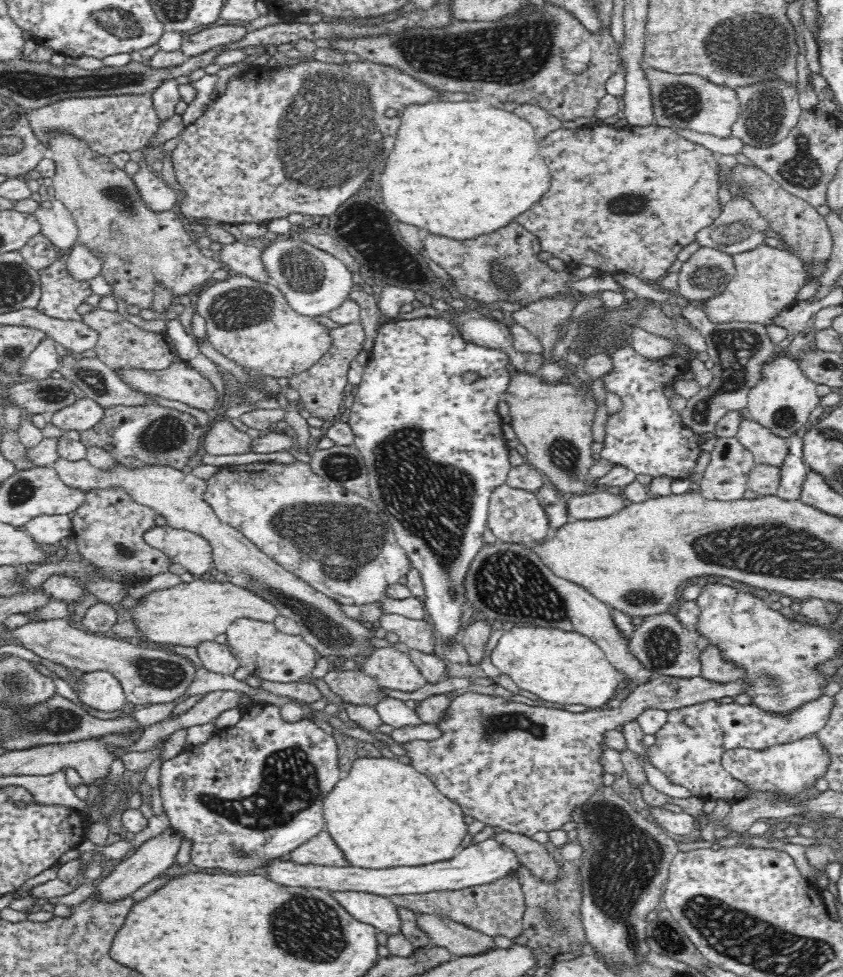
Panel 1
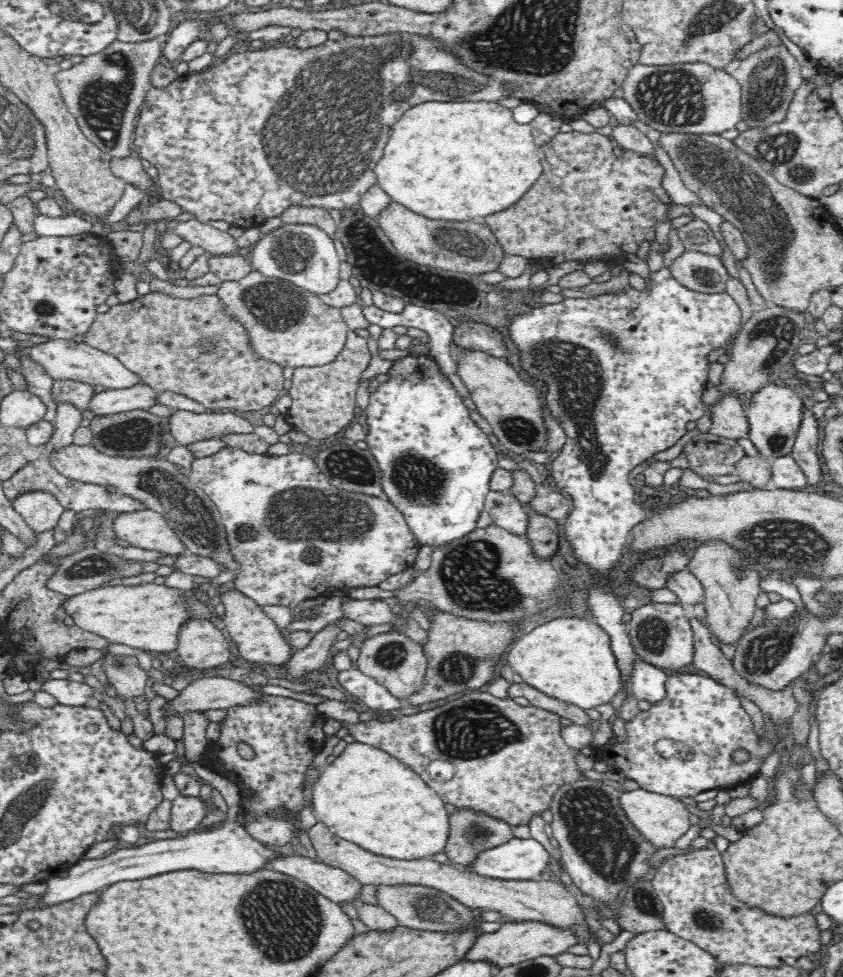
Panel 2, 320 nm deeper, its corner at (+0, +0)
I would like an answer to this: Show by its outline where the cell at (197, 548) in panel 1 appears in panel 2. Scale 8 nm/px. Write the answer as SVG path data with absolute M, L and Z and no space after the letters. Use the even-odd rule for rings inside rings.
M146 508L132 514L123 513L115 521L115 528L116 534L134 547L154 550L166 556L178 556L186 552L186 545L180 540L175 526Z

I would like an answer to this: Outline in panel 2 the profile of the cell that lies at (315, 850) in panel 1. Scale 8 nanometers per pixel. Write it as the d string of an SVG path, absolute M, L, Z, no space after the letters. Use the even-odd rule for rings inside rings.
M318 821L308 830L308 838L316 851L319 862L341 868L354 876L363 885L382 886L426 886L445 892L470 909L494 911L506 916L511 922L541 922L560 930L571 930L577 942L590 946L590 942L604 946L598 932L590 928L586 908L576 900L576 896L568 888L556 881L534 879L529 881L498 881L496 878L482 877L478 874L462 870L450 863L438 863L429 858L418 860L393 860L375 856L371 852L359 848L352 842L342 840L324 824Z

